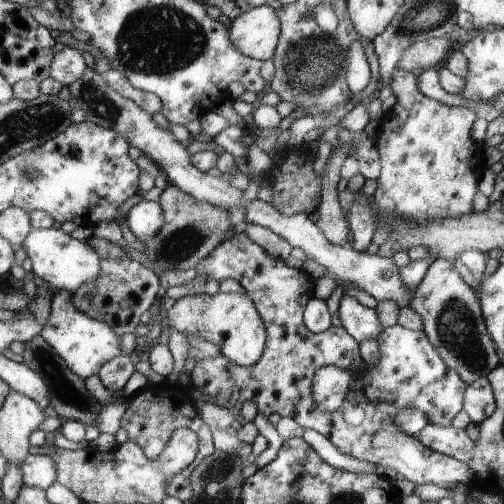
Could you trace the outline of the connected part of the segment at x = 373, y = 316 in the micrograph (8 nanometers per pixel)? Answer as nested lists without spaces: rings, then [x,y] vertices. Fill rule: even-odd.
[[[343,293],[338,314],[341,318],[341,325],[358,342],[366,339],[376,339],[382,332],[382,326],[378,321],[378,315],[375,309],[369,309],[362,306],[353,296]]]

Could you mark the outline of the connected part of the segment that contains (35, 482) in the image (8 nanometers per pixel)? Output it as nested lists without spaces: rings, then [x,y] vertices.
[[[32,454],[22,463],[24,484],[46,490],[57,480],[57,461],[50,455]]]

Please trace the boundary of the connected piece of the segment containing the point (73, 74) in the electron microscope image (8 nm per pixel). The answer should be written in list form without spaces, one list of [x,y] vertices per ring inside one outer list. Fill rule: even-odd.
[[[65,47],[53,56],[50,77],[62,86],[70,86],[84,74],[86,67],[84,56],[78,49]]]

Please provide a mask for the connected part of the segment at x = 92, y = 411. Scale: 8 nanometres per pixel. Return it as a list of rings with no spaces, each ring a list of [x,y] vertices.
[[[40,335],[33,336],[24,342],[23,363],[37,372],[52,392],[52,408],[50,413],[59,416],[62,420],[80,421],[85,425],[93,424],[101,412],[102,404],[98,402],[85,387],[84,379],[74,374],[66,361]]]

